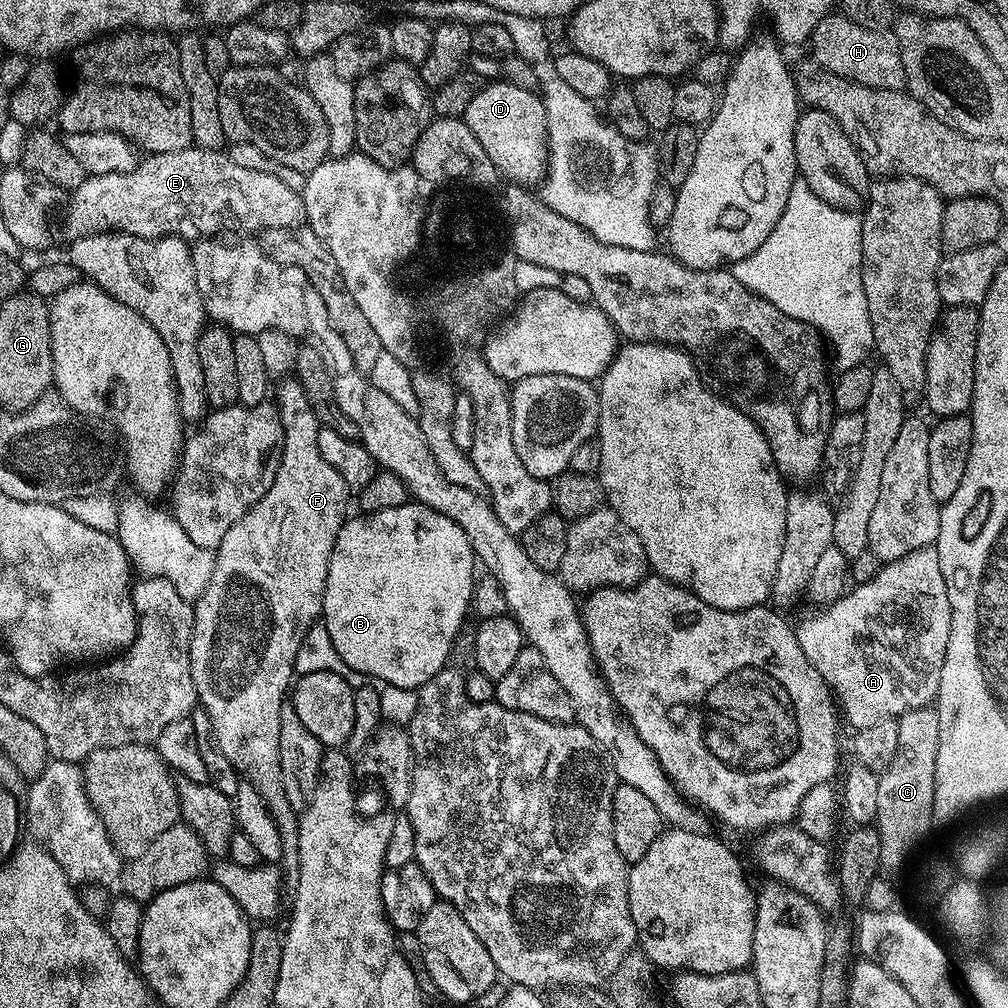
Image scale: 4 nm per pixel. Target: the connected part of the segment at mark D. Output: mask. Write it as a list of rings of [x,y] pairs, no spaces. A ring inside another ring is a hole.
[[[488,82],[481,87],[479,92],[470,98],[470,106],[466,106],[463,120],[474,130],[474,138],[482,142],[482,150],[490,158],[501,177],[521,185],[531,185],[531,180],[539,181],[545,175],[548,160],[548,144],[544,130],[544,102],[532,88],[523,88],[503,82]]]

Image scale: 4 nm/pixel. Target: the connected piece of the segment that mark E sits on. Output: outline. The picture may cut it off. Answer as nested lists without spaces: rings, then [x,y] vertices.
[[[189,146],[178,150],[177,152],[154,152],[145,155],[143,159],[137,163],[133,172],[126,174],[102,174],[101,176],[85,175],[82,186],[71,189],[68,200],[68,213],[64,216],[64,236],[65,241],[81,240],[83,236],[97,236],[103,232],[125,232],[128,236],[137,236],[138,238],[146,238],[147,240],[157,240],[159,236],[182,236],[189,242],[195,242],[201,237],[216,238],[220,232],[253,232],[259,233],[266,228],[291,228],[299,225],[304,220],[304,201],[301,193],[295,188],[286,186],[286,182],[282,182],[272,172],[259,172],[258,170],[246,170],[243,166],[234,166],[234,162],[230,162],[227,151],[217,150],[214,148],[198,148]]]

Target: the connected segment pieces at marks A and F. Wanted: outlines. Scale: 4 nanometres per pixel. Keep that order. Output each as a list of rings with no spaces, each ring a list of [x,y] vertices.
[[[936,547],[919,548],[902,558],[887,561],[870,582],[855,585],[825,608],[828,608],[825,612],[816,612],[800,625],[797,623],[794,631],[802,654],[806,654],[810,666],[822,674],[838,701],[843,719],[848,719],[853,729],[896,720],[910,710],[927,708],[935,701],[952,621],[948,587],[942,578],[942,566],[938,566]]]
[[[295,378],[281,379],[279,384],[280,389],[277,392],[275,389],[274,392],[274,403],[276,411],[280,413],[280,422],[284,431],[284,445],[282,446],[282,458],[278,466],[278,474],[274,474],[274,482],[270,486],[270,490],[266,490],[264,497],[249,512],[242,514],[242,518],[238,518],[238,522],[234,522],[234,526],[230,526],[230,530],[226,530],[226,538],[222,538],[222,542],[214,549],[216,557],[214,574],[210,574],[210,582],[206,586],[206,590],[194,604],[196,617],[194,618],[194,630],[192,631],[192,641],[190,642],[190,674],[194,678],[196,699],[199,707],[204,708],[206,714],[210,714],[212,736],[216,740],[218,750],[222,750],[222,754],[226,754],[226,758],[235,766],[236,771],[256,787],[256,792],[268,804],[268,809],[278,826],[279,833],[282,834],[282,854],[284,855],[282,867],[284,875],[288,878],[294,878],[300,872],[300,855],[298,854],[300,821],[298,813],[290,806],[290,802],[286,802],[286,794],[282,786],[282,774],[280,773],[280,763],[278,762],[280,708],[286,703],[286,697],[290,692],[290,685],[294,680],[298,650],[302,646],[310,626],[321,619],[324,611],[324,587],[326,586],[326,574],[328,573],[328,559],[334,550],[334,542],[338,538],[338,530],[343,526],[346,517],[349,515],[348,496],[350,497],[350,489],[346,486],[346,482],[342,482],[342,474],[338,474],[338,470],[334,470],[334,466],[330,466],[330,462],[326,462],[326,458],[322,458],[322,454],[318,454],[318,434],[322,425],[316,419],[314,410],[306,398],[304,387]]]

